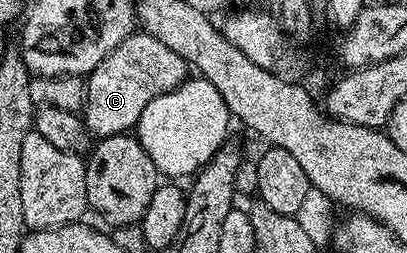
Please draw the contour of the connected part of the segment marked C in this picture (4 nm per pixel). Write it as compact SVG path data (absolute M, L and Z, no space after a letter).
M132 33L96 69L84 83L84 122L91 136L107 139L130 133L137 128L148 101L169 91L177 91L188 78L188 64L180 53L172 53L164 41L145 33Z

